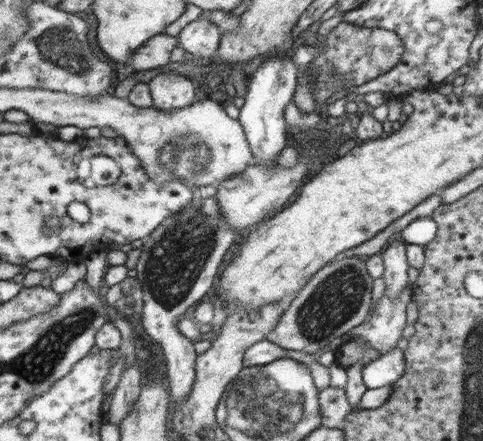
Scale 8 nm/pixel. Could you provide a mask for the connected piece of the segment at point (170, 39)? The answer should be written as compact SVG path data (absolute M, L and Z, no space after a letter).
M162 33L147 40L140 46L134 55L131 55L130 62L135 71L154 70L158 66L164 66L170 62L172 50L178 46L178 38Z

